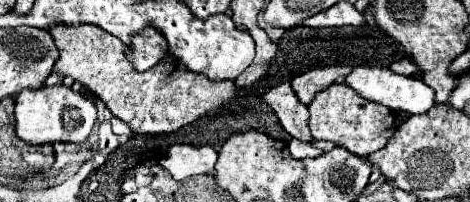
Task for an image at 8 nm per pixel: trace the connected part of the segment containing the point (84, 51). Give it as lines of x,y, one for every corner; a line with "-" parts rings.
58,24
50,28
50,34
60,52
54,72
88,88
114,116
130,124
136,134
168,134
192,124
210,110
230,106
232,112
238,112
242,108
242,98
236,94
234,82
208,80
204,74
190,72
180,62
160,62
146,72
136,72
126,58
126,46
98,26

